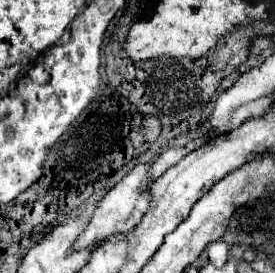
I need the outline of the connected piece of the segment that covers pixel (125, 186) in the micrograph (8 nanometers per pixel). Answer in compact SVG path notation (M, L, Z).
M150 163L146 165L136 165L120 183L116 183L106 195L104 199L98 203L98 207L94 209L88 227L84 229L84 233L80 233L80 239L76 239L76 245L72 249L88 249L88 247L96 247L104 241L108 241L110 237L118 237L118 235L128 235L138 221L142 219L142 215L148 209L148 201L150 201L150 191L136 191L142 183L142 179L146 177L146 171L150 169Z

